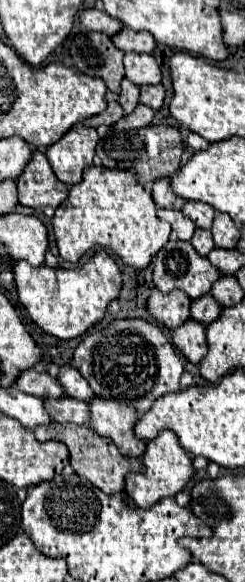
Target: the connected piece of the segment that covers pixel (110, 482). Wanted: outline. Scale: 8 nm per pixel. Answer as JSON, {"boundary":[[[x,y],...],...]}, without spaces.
{"boundary":[[[51,423],[51,425],[39,425],[35,429],[35,437],[39,441],[61,441],[67,445],[69,449],[69,463],[71,467],[85,479],[89,479],[95,487],[99,487],[103,493],[107,495],[113,495],[113,493],[119,493],[123,491],[123,483],[125,483],[125,477],[127,473],[131,471],[131,465],[129,465],[129,459],[123,457],[119,453],[119,449],[115,447],[115,443],[107,437],[101,437],[97,435],[95,431],[91,431],[89,425],[59,425],[59,423]]]}

